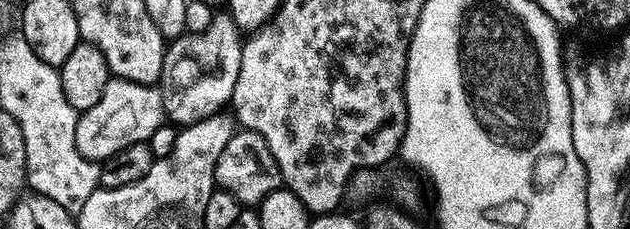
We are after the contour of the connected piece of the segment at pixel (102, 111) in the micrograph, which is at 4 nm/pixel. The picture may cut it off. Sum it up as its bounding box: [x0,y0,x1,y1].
[76,77,165,160]

